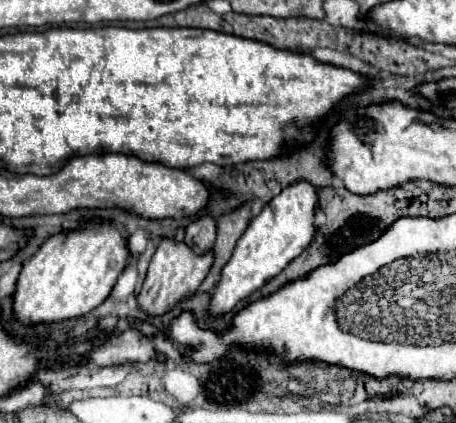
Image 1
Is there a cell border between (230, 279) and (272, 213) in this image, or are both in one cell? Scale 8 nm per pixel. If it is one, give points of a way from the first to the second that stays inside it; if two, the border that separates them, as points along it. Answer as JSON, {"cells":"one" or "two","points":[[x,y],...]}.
{"cells":"one","points":[[243,243]]}

